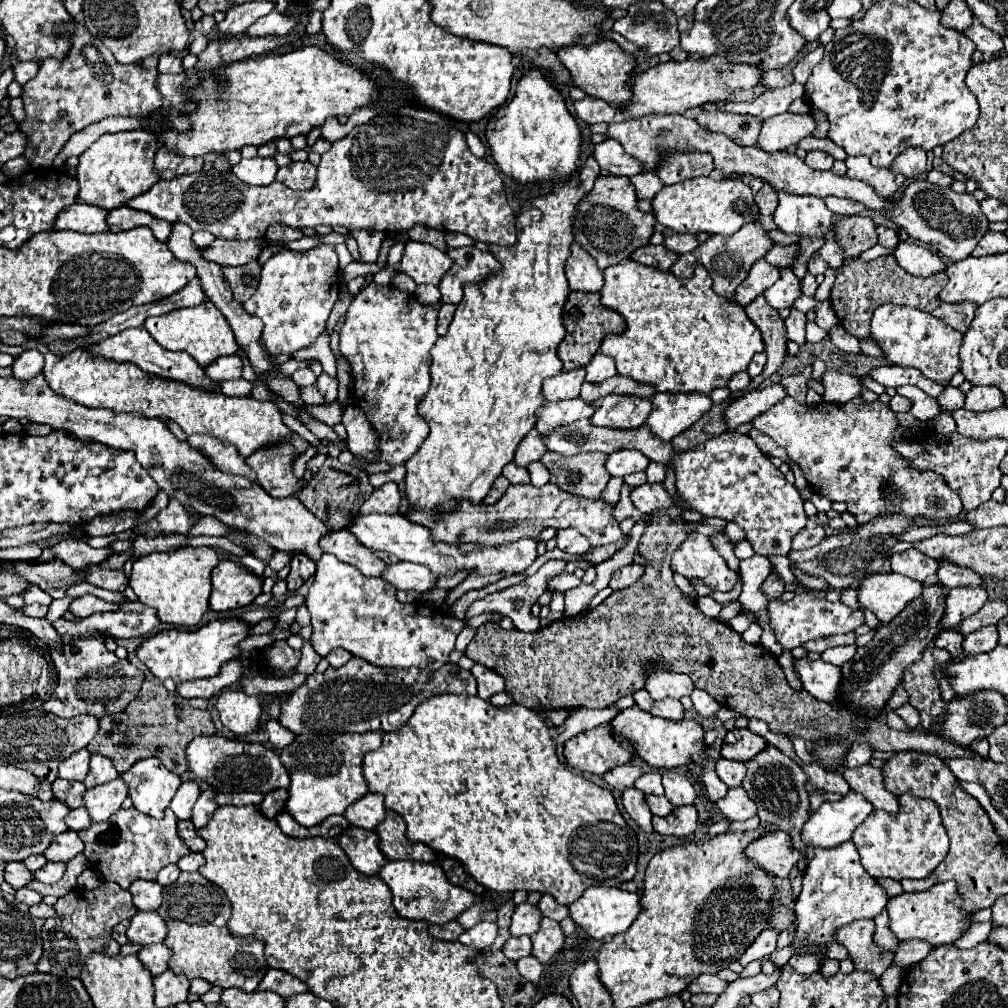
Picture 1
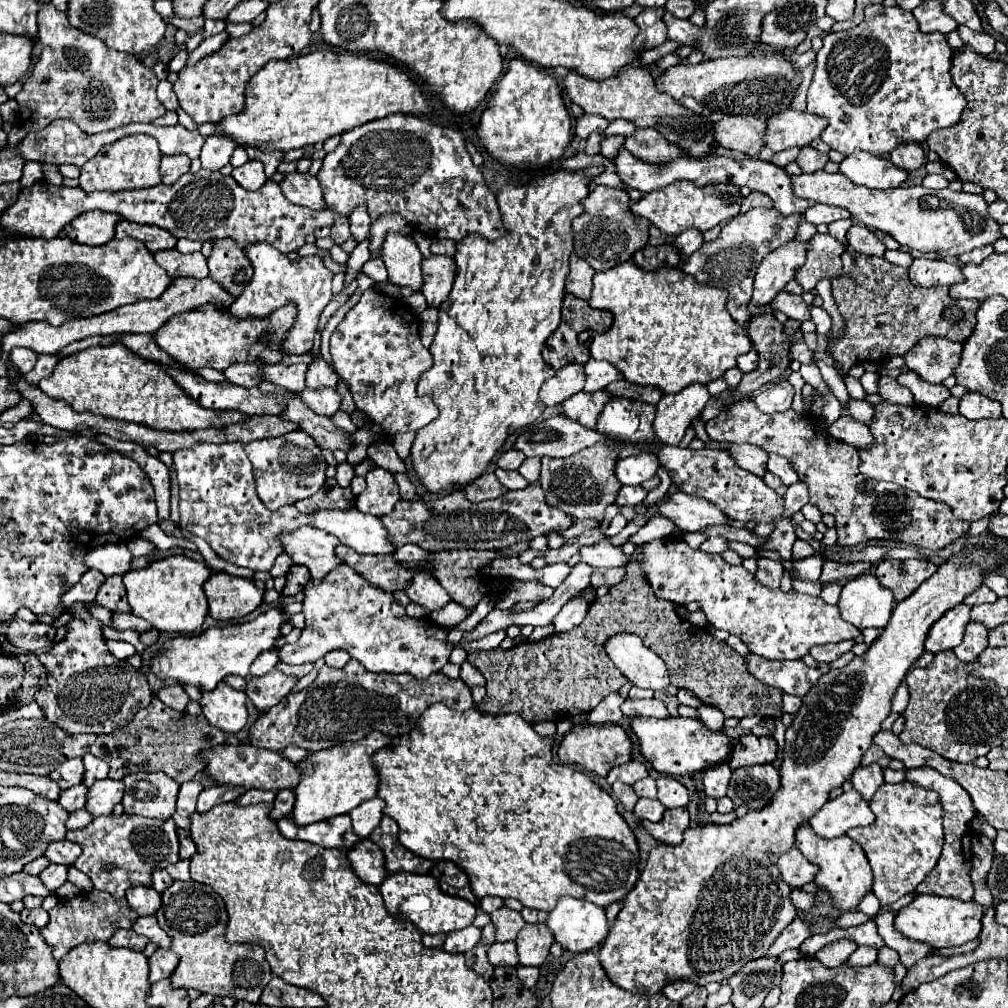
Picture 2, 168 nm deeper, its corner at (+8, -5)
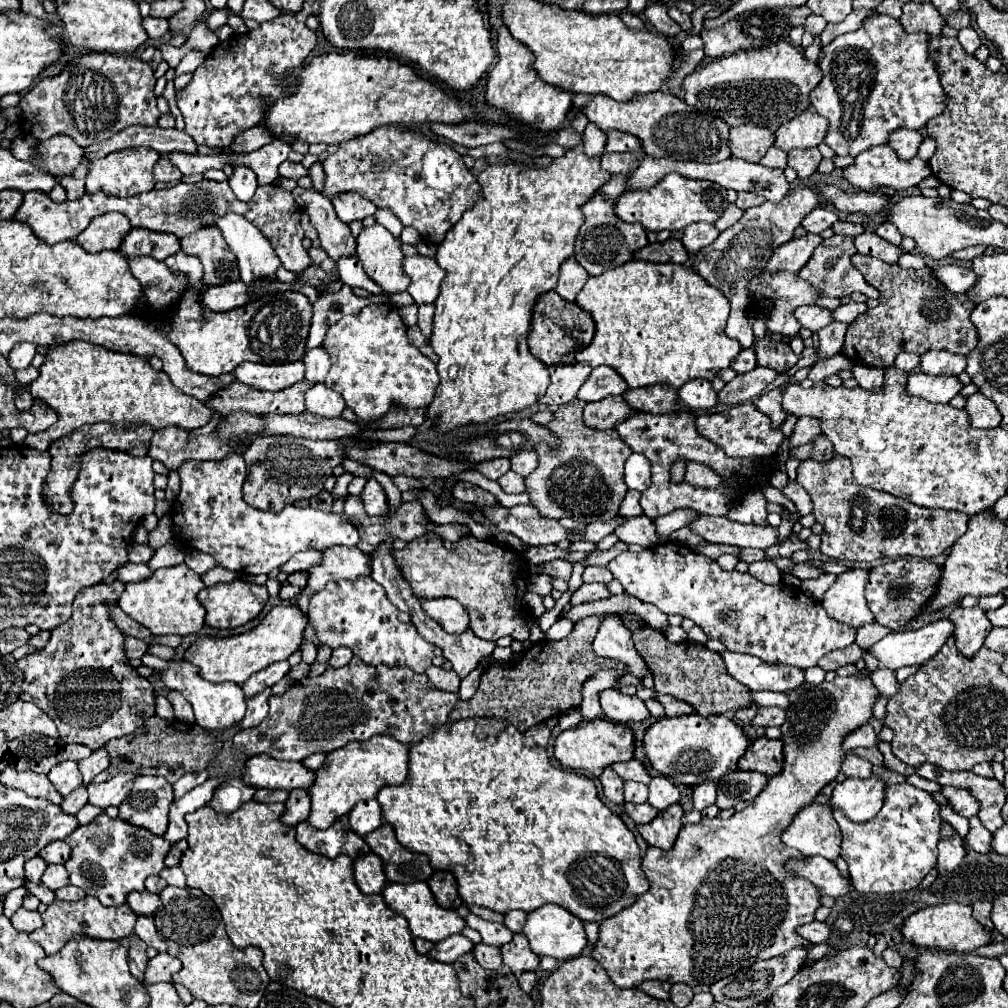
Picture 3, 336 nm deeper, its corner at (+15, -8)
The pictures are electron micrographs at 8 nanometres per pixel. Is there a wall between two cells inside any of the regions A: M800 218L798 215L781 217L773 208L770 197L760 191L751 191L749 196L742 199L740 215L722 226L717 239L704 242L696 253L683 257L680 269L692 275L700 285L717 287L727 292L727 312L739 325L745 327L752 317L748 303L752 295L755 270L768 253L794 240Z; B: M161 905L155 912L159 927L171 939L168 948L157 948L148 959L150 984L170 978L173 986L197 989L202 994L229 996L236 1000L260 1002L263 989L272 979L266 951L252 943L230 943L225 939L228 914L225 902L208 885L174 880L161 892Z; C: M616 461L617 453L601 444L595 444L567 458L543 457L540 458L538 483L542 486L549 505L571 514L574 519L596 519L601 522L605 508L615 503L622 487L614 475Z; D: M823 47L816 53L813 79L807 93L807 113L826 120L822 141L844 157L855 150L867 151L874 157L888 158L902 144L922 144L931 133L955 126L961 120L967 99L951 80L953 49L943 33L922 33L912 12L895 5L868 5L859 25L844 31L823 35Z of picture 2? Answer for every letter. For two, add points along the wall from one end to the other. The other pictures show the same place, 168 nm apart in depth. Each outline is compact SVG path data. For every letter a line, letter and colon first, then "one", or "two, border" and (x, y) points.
A: two, border (772, 208), (750, 208), (740, 214)
B: two, border (168, 947), (179, 956), (178, 962), (169, 975), (170, 977)
C: one
D: one

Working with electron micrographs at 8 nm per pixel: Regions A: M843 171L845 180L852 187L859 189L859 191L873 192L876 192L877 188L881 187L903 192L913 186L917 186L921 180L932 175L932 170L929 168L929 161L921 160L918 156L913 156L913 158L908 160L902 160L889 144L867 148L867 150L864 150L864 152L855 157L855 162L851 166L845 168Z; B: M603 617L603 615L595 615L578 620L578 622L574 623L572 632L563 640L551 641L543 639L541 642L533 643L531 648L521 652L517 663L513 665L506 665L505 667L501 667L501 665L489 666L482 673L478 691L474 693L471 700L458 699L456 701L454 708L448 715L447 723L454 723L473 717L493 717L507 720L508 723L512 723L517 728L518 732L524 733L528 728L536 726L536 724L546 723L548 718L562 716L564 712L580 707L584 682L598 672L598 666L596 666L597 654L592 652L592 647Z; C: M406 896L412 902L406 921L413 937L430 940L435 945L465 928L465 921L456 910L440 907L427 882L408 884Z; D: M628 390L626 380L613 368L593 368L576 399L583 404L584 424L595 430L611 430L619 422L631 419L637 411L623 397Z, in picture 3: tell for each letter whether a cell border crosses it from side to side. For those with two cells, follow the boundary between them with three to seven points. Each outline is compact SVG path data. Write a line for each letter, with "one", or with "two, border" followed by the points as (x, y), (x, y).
A: one
B: one
C: one
D: two, border (622, 395), (608, 395), (597, 401), (585, 402), (583, 404)

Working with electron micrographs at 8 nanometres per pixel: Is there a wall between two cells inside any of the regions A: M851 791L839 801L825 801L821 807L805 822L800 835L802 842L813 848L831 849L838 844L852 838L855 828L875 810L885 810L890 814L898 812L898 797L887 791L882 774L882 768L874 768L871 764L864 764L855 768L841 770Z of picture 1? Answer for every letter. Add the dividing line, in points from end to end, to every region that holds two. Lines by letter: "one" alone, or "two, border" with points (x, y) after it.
A: two, border (851, 789), (860, 793), (875, 809)

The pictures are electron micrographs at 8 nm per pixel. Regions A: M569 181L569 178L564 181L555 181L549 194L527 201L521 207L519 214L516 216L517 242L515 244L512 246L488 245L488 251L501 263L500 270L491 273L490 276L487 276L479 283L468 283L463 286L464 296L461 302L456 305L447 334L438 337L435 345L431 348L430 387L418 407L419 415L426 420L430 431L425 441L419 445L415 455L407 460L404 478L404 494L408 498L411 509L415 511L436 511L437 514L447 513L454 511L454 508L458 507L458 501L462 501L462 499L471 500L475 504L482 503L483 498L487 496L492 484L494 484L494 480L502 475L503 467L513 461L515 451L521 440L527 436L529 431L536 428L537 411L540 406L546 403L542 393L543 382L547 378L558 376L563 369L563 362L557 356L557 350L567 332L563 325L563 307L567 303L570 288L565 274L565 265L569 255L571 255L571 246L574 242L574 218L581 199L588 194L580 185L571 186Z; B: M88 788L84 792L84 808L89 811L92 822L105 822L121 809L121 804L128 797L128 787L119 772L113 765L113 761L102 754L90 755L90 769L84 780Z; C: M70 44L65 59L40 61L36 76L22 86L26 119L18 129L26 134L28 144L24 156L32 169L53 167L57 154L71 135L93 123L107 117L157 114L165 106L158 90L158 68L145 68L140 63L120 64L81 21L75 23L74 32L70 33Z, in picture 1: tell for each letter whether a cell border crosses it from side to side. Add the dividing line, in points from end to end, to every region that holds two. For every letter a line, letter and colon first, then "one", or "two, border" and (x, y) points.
A: one
B: two, border (119, 776), (103, 783), (88, 788)
C: one

